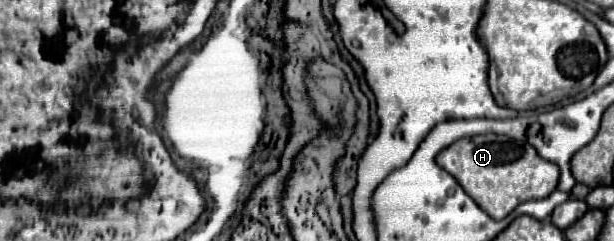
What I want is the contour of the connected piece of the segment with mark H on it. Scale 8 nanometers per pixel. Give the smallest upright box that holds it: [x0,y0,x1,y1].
[437,135,559,219]

